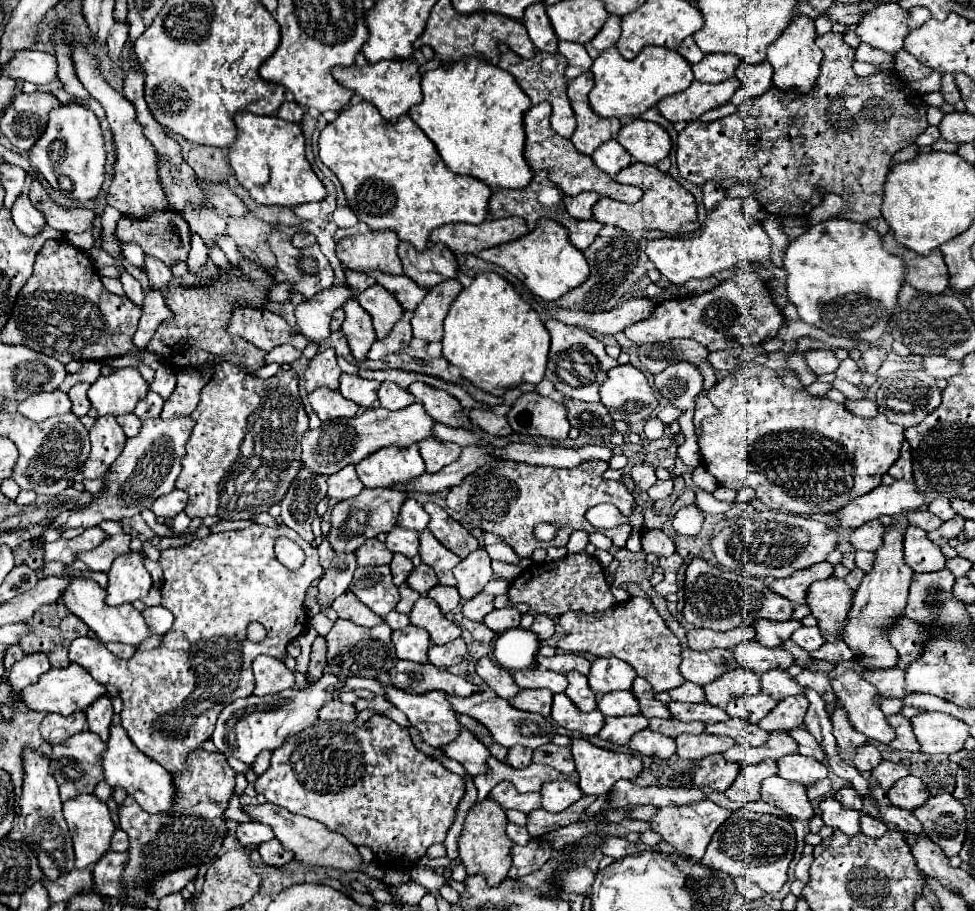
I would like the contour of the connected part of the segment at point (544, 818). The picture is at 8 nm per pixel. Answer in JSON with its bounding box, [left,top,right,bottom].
[526,796,598,838]

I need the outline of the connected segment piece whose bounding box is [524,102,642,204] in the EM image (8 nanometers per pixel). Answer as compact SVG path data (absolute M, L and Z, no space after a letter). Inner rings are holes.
M540 102L540 104L532 106L524 114L524 134L526 134L524 158L526 158L526 162L528 162L532 172L546 170L548 172L548 180L554 182L566 196L576 196L580 192L592 190L592 192L598 192L600 196L608 196L608 198L614 198L614 200L620 200L620 202L626 202L626 204L638 202L642 198L642 190L640 188L618 184L608 174L604 174L598 166L594 166L590 156L580 154L568 138L558 136L550 128L550 114L552 114L552 106L548 102Z

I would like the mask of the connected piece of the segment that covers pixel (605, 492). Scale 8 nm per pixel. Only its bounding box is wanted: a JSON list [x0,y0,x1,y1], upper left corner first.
[446,460,636,558]

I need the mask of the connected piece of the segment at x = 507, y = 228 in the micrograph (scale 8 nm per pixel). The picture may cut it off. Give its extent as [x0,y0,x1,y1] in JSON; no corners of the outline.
[430,216,528,254]

